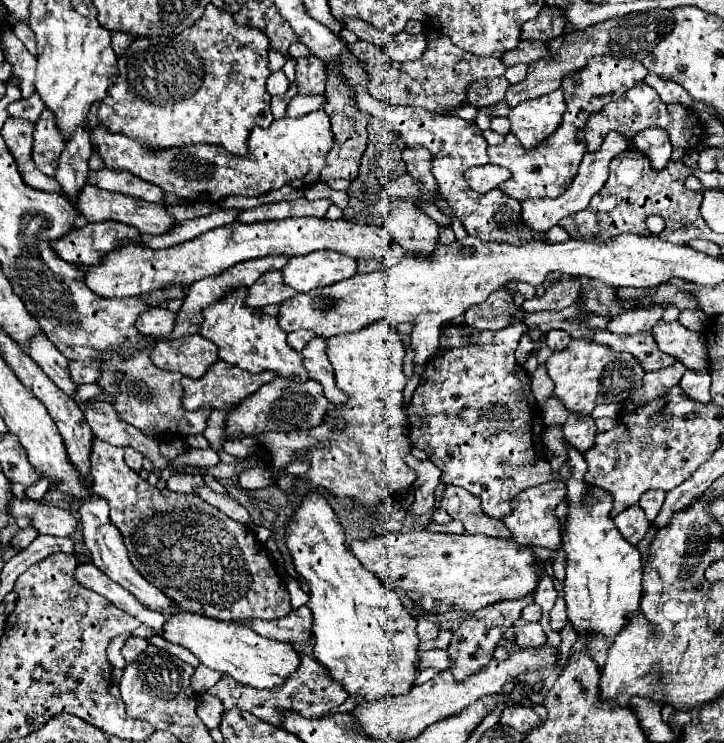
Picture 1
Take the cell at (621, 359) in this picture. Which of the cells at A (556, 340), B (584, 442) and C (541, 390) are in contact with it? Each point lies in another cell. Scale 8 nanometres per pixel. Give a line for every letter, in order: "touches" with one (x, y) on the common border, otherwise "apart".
A: touches (565, 349)
B: touches (578, 416)
C: touches (550, 378)

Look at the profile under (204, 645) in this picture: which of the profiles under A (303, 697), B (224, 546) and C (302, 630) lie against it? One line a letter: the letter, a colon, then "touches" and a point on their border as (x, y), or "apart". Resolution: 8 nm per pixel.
A: touches (266, 688)
B: touches (210, 616)
C: touches (264, 636)

